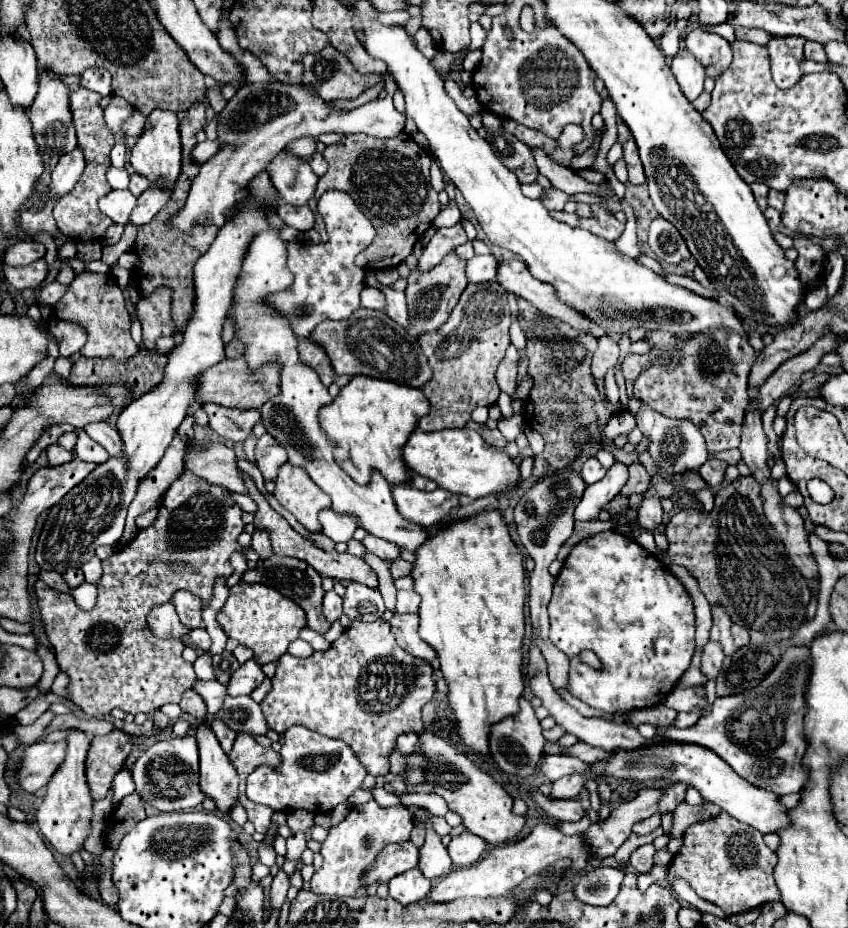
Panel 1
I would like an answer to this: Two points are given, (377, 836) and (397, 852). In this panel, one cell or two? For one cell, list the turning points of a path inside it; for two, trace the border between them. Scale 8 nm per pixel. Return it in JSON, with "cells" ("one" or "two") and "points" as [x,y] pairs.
{"cells":"two","points":[[371,867],[372,863],[376,860],[376,855],[379,855],[380,851],[384,850],[384,847],[392,843],[403,843],[410,840]]}

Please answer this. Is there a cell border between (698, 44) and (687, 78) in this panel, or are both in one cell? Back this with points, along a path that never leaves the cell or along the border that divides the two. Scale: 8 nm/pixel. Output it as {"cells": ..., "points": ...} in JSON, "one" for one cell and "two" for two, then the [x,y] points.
{"cells":"two","points":[[683,46],[688,51],[691,51],[696,56],[696,59],[700,60],[700,63],[705,67],[707,76]]}

